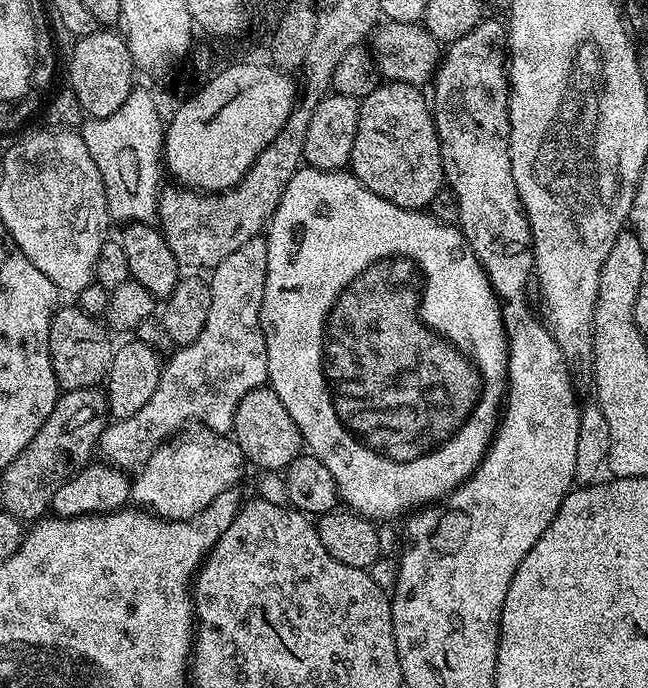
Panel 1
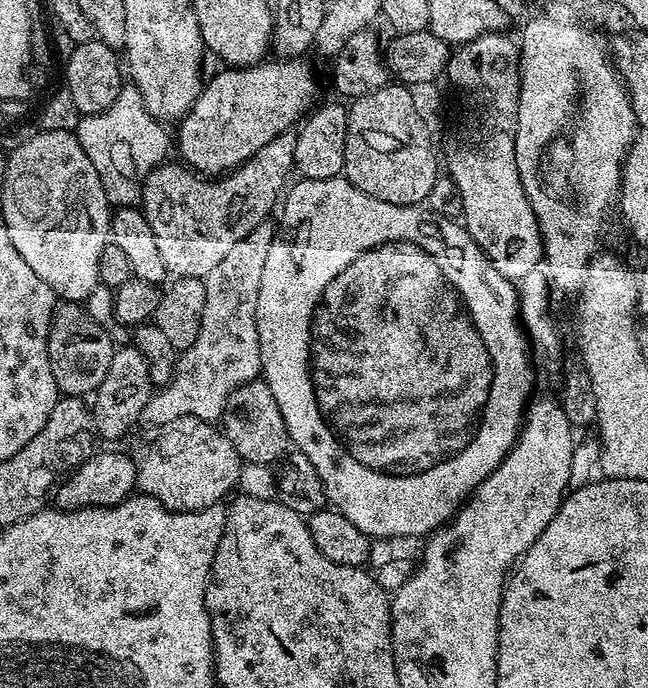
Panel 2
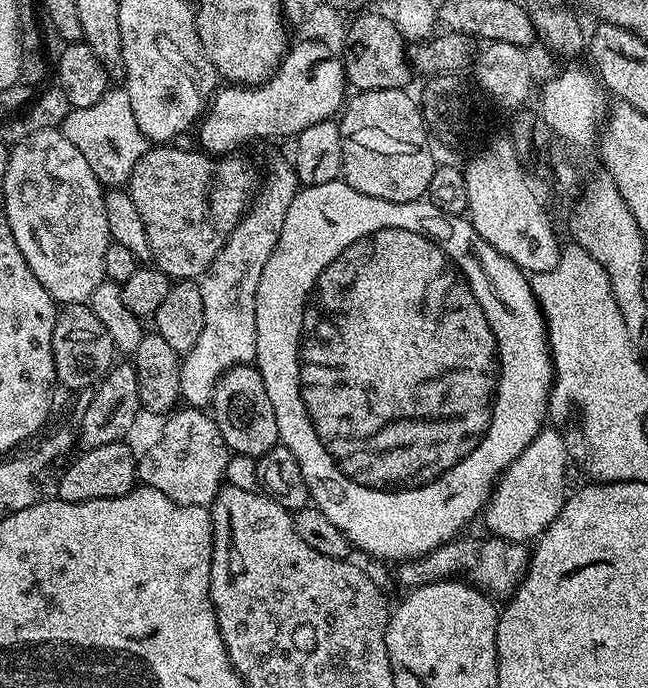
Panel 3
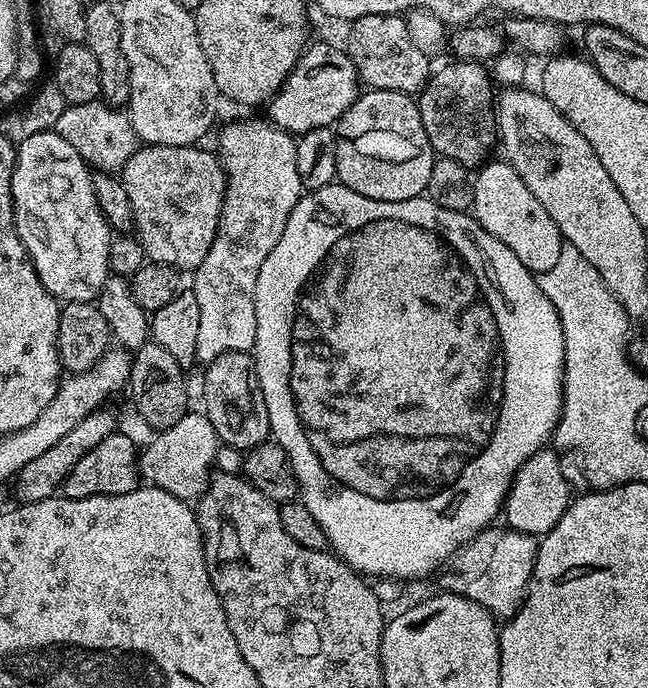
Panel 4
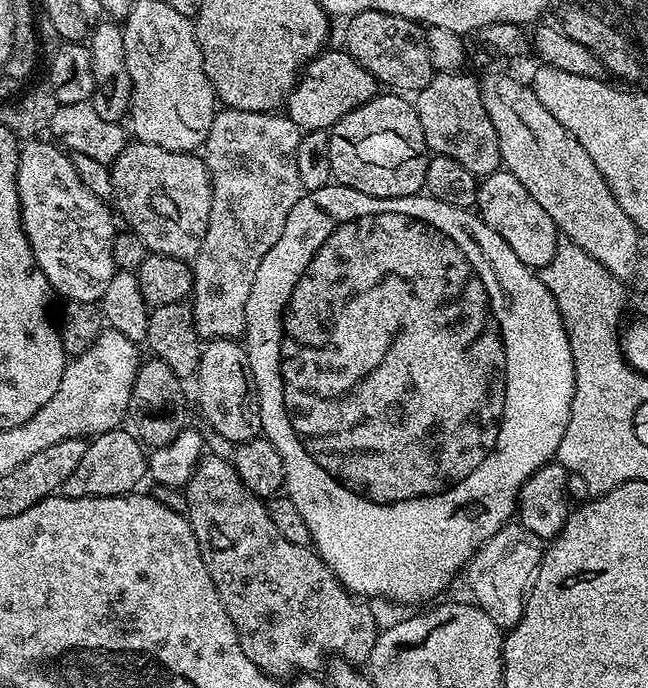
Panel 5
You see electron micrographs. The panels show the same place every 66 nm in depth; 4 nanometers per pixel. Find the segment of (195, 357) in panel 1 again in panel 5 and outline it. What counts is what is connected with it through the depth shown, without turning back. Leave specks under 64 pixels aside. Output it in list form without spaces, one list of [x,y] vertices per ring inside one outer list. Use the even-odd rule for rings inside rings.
[[[221,107],[202,149],[202,159],[212,179],[210,222],[206,238],[191,261],[190,303],[196,333],[201,341],[243,337],[246,298],[254,286],[254,274],[266,254],[282,238],[286,218],[302,195],[296,151],[302,135],[286,114],[247,112]]]

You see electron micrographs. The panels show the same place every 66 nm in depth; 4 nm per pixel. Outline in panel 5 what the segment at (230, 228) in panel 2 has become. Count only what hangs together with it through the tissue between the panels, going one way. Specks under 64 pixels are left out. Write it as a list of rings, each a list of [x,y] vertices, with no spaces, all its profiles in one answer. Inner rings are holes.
[[[125,143],[122,154],[112,161],[115,211],[127,227],[146,242],[149,253],[173,256],[188,262],[198,254],[210,222],[212,179],[203,159],[191,152],[162,150],[162,146]]]

